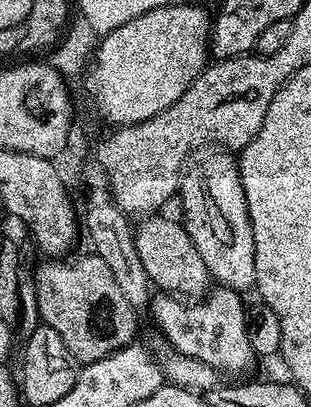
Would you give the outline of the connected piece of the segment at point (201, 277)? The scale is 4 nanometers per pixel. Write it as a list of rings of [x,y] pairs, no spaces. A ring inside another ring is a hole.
[[[151,214],[139,219],[133,229],[136,251],[147,271],[147,278],[163,293],[179,298],[201,298],[212,284],[208,266],[204,266],[204,258],[200,258],[200,250],[196,250],[185,227],[177,219],[169,220],[162,215],[166,214]]]

